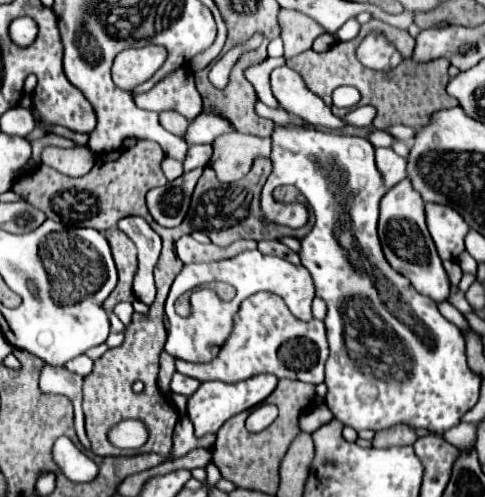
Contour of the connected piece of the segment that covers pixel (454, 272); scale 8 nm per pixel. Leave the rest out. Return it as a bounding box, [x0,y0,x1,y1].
[443,262,463,286]

